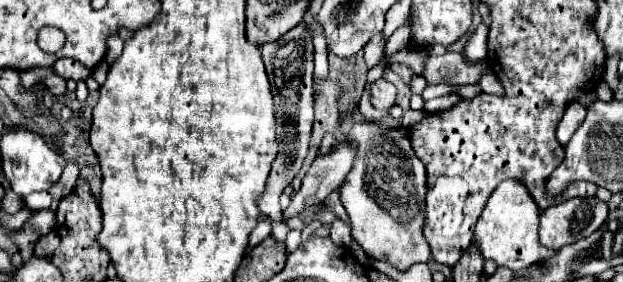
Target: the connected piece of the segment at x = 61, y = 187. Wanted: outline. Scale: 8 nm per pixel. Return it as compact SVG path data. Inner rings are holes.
M69 161L63 169L63 175L61 179L57 181L57 185L53 185L53 189L49 189L49 195L55 199L55 201L61 201L61 197L69 195L75 187L75 181L77 181L77 175L79 175L79 165L77 161Z

